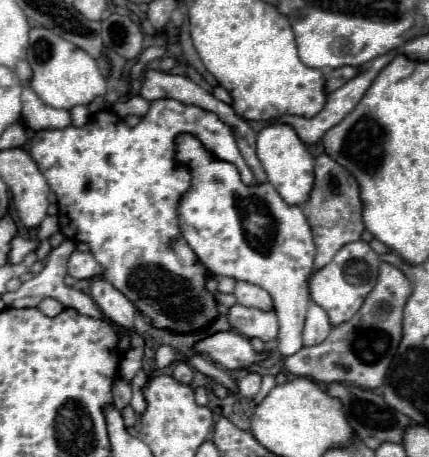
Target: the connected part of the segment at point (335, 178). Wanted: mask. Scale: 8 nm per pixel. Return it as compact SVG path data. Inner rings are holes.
M326 154L316 158L314 172L316 172L316 180L314 180L314 190L310 194L310 200L300 206L312 228L312 236L314 236L314 244L316 244L316 258L314 258L312 274L316 270L324 268L344 244L360 240L360 236L364 232L362 202L358 198L358 182L350 176L350 172Z

